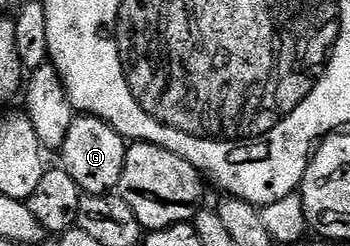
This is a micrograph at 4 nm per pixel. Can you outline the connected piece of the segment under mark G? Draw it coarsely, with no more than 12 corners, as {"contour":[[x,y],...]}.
{"contour":[[78,115],[59,150],[82,193],[112,193],[127,141],[97,116]]}

